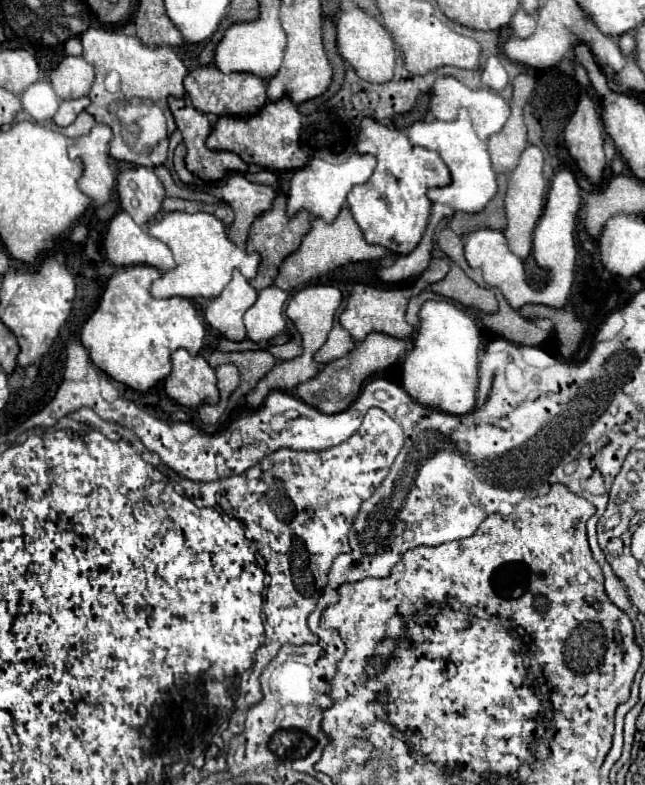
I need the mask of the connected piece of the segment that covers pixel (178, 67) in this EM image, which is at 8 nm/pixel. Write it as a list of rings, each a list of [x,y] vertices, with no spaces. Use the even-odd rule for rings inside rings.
[[[90,27],[82,36],[82,46],[84,46],[84,60],[90,62],[94,66],[94,72],[96,72],[96,80],[94,80],[94,86],[90,90],[90,100],[92,104],[86,108],[88,112],[96,112],[98,116],[98,122],[106,122],[106,108],[108,104],[116,102],[116,100],[130,100],[130,98],[150,98],[152,102],[156,102],[166,118],[168,118],[168,134],[172,134],[176,130],[176,124],[174,124],[174,118],[168,110],[168,104],[166,104],[166,98],[168,96],[182,96],[186,94],[184,92],[184,78],[188,74],[186,66],[183,64],[180,57],[177,55],[173,47],[170,46],[158,46],[158,48],[152,48],[152,46],[144,46],[140,44],[138,38],[125,34],[121,29],[112,29],[112,31],[103,27]],[[116,70],[122,78],[122,86],[118,92],[110,94],[106,88],[104,88],[104,78],[108,72]]]

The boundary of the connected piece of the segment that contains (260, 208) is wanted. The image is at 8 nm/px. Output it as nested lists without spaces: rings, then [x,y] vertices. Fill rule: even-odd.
[[[240,174],[230,176],[222,186],[212,186],[212,194],[226,200],[232,206],[236,218],[228,230],[228,238],[240,248],[246,246],[252,222],[260,214],[266,214],[276,198],[274,188],[254,184]]]

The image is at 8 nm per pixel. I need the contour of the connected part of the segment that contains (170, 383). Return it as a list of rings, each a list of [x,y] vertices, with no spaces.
[[[186,350],[172,354],[172,372],[164,384],[166,394],[180,406],[202,406],[220,402],[214,368],[202,356],[190,356]]]

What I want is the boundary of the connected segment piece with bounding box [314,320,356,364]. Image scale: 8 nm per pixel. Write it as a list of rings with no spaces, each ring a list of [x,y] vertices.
[[[336,320],[336,322],[334,322],[334,328],[332,328],[328,340],[326,340],[326,344],[316,352],[316,358],[314,358],[314,360],[316,360],[318,364],[328,364],[328,362],[338,360],[338,358],[342,358],[344,354],[348,354],[354,346],[356,346],[356,344],[354,344],[352,336],[350,336],[350,334],[340,326],[340,322]]]

